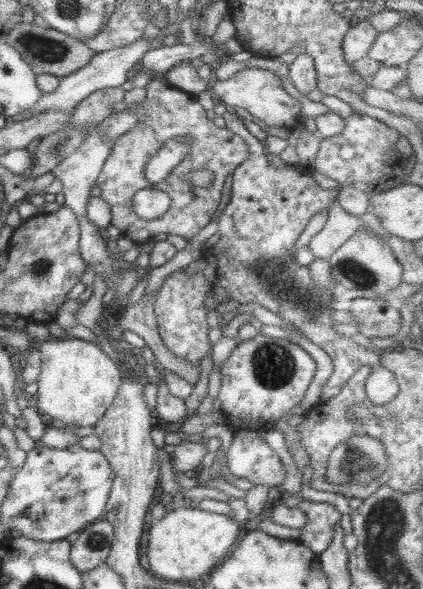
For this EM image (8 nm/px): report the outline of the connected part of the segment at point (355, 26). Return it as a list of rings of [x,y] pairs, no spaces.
[[[367,18],[361,21],[352,21],[349,30],[341,43],[344,59],[348,63],[361,58],[366,54],[377,32],[371,28]]]

